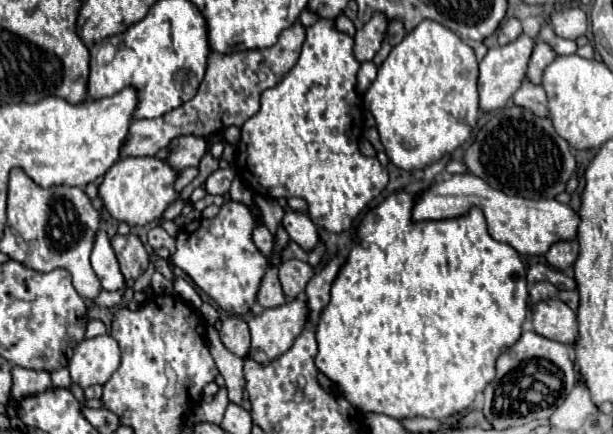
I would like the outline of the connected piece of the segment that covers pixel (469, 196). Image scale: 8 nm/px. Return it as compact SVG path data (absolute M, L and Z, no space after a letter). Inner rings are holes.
M469 173L453 175L451 179L433 183L427 191L423 191L413 207L413 219L435 221L435 219L459 217L459 215L465 215L469 207L479 207L483 211L487 227L489 227L489 235L495 241L511 245L521 255L539 257L539 255L545 255L551 245L559 241L573 241L577 237L579 213L573 211L569 205L563 205L557 199L531 201L523 197L511 197L497 189L491 189L485 181L479 181L479 177L471 177Z

